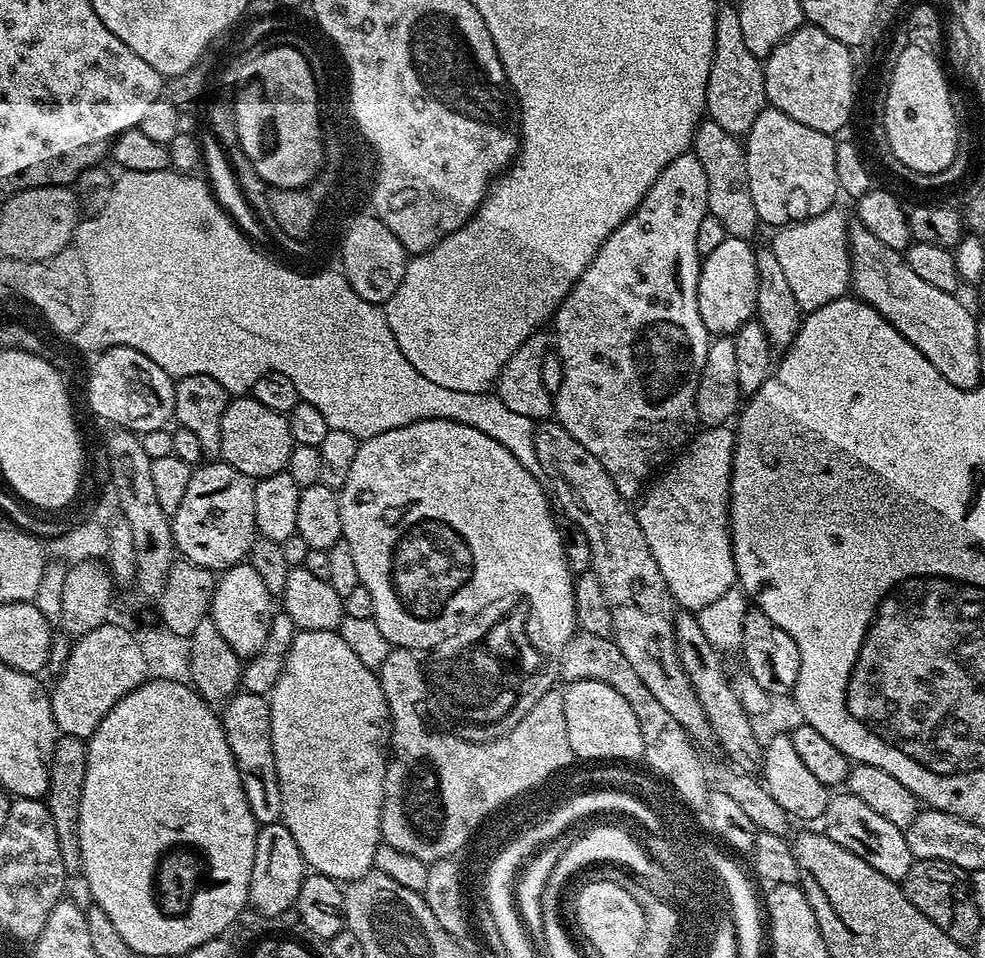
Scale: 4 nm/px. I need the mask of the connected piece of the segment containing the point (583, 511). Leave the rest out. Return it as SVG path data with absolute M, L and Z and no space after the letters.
M558 422L536 424L534 450L542 462L544 480L550 485L551 495L558 508L560 503L559 511L569 516L580 527L582 534L586 534L586 542L590 542L590 571L597 576L609 604L610 614L613 615L612 635L618 648L626 654L635 673L658 698L659 704L682 726L685 734L694 742L711 741L712 727L706 718L706 710L702 710L702 702L698 702L698 694L694 694L694 686L690 678L686 678L686 670L680 661L672 621L674 601L662 578L662 570L658 570L658 562L654 562L654 554L650 554L650 546L646 546L646 534L642 534L642 526L638 526L633 505L622 494L618 494L616 484L610 474L606 474L602 462L598 462L598 458L594 458L594 454L590 454L590 450L586 450L586 446L582 446L582 442L575 440Z

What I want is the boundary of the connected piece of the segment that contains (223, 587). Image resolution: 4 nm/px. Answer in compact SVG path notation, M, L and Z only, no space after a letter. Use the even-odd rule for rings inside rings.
M247 562L236 564L232 568L223 569L216 581L216 589L212 595L210 619L222 633L222 638L230 644L242 658L251 658L266 646L266 634L270 634L270 622L274 615L274 597L266 590L266 582Z

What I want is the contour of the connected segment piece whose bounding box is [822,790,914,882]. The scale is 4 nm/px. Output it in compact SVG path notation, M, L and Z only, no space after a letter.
M841 791L841 796L833 795L829 799L822 817L822 831L838 842L838 846L846 846L850 854L858 854L862 862L870 862L870 866L886 874L886 878L897 882L906 878L914 857L910 854L910 846L906 846L904 829L894 826L894 822L886 822L886 818L881 818L875 810L866 806L866 802L854 798L848 791Z

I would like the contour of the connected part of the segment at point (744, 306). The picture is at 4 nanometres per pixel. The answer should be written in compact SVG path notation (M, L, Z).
M725 236L724 241L709 256L703 257L698 278L698 314L702 314L702 322L713 337L732 336L743 324L757 315L758 269L755 258L756 248L749 241L733 236Z

